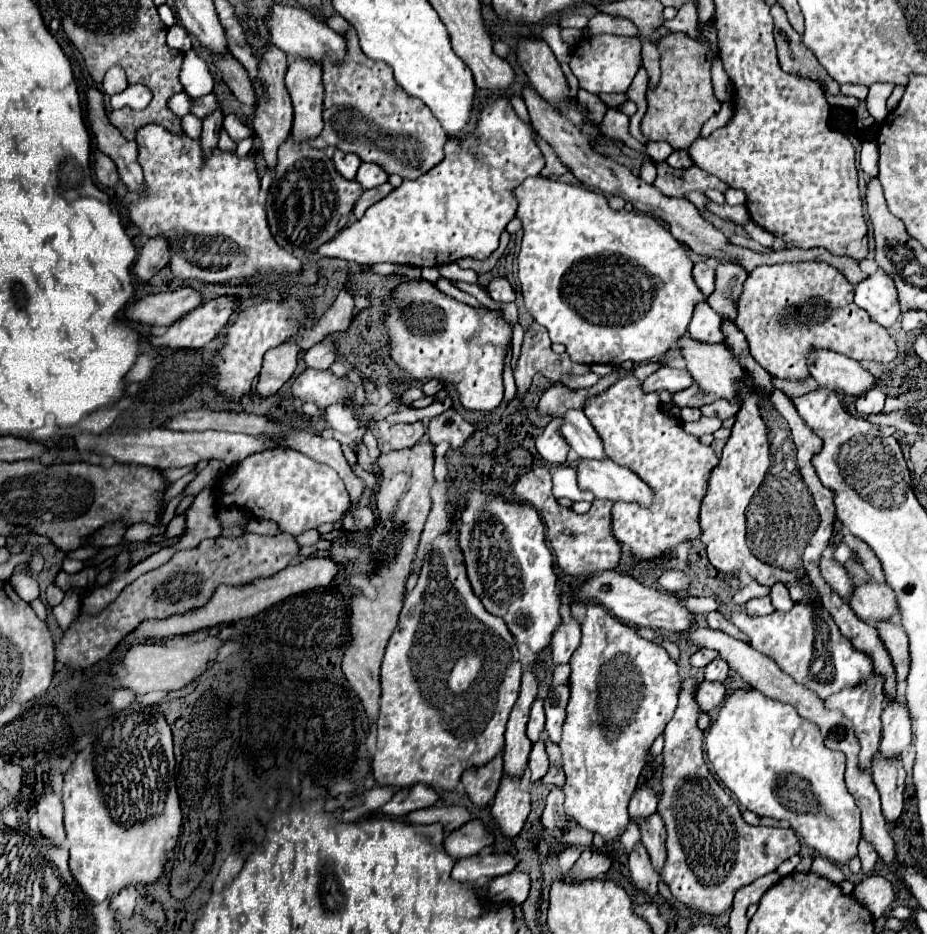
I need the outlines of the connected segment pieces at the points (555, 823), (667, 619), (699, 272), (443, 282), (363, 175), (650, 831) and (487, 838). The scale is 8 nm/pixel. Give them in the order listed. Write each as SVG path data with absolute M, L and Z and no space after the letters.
M553 789L547 797L547 805L541 817L543 827L561 843L567 845L575 845L575 847L589 847L593 833L589 833L589 829L581 829L581 825L577 825L577 821L573 821L565 809L563 809L563 789Z
M601 571L593 579L585 581L577 587L575 597L581 601L597 601L605 609L609 609L617 619L627 621L635 627L651 627L651 629L665 629L665 631L687 631L695 615L681 603L679 595L671 595L667 591L657 591L653 587L645 587L637 583L629 575L621 575L617 571Z
M705 261L695 263L695 267L693 267L693 279L695 279L695 283L699 285L699 289L707 297L715 291L715 269L709 263L705 263Z
M439 279L439 281L437 281L437 287L439 287L439 291L443 291L445 295L449 295L449 297L461 301L461 303L467 303L467 305L471 305L471 307L475 307L475 309L483 309L483 305L481 305L475 297L471 297L469 293L463 293L461 289L457 289L449 279Z
M363 163L357 171L357 177L355 181L363 187L363 189L373 189L373 187L379 187L387 181L387 173L375 165L375 163Z
M658 812L654 813L647 819L636 820L641 831L641 841L647 847L653 867L657 871L661 871L663 863L665 863L665 825Z
M469 821L461 829L447 835L445 849L451 857L461 859L477 855L481 849L493 845L493 841L495 841L493 831L489 831L481 821Z

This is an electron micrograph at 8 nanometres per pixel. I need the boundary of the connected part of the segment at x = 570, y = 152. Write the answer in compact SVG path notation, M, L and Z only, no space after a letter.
M525 85L523 87L523 101L527 105L527 111L529 111L529 117L531 117L531 125L533 129L539 133L539 137L543 137L553 149L555 153L561 157L561 161L571 169L571 173L587 187L593 187L593 189L599 189L603 191L605 195L619 195L623 197L625 201L633 203L633 207L641 213L647 213L647 215L653 215L657 219L663 219L665 223L669 223L669 229L671 229L671 235L675 239L679 239L681 243L685 243L689 249L693 249L695 253L703 255L703 257L709 257L709 259L715 259L719 263L737 263L741 265L747 273L751 273L751 269L759 267L759 265L771 265L771 263L781 263L781 261L825 261L829 265L833 265L835 269L839 269L845 279L849 283L857 283L857 281L863 281L867 275L859 269L859 263L853 261L851 257L837 257L837 255L831 255L829 251L825 249L781 249L781 251L769 251L769 253L755 253L751 249L745 249L745 247L737 247L733 245L731 241L727 241L727 237L715 229L709 221L703 219L701 211L689 203L687 199L677 199L677 197L665 197L661 191L657 191L653 185L647 185L643 179L635 177L627 167L607 159L607 157L601 157L599 153L593 151L593 145L589 145L587 141L587 135L583 135L579 131L579 127L575 127L571 123L569 117L557 113L557 109L553 109L535 89L531 89L531 85Z

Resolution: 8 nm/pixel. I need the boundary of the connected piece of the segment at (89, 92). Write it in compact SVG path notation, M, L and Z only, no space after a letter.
M95 87L85 89L85 97L87 97L87 119L91 131L95 133L97 149L113 159L113 163L119 169L119 177L129 191L141 191L143 173L141 167L137 165L135 141L127 141L125 137L121 137L121 133L109 123L105 115L105 95L99 89Z

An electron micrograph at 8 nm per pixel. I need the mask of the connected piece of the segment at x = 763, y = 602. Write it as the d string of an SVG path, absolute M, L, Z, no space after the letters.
M755 597L753 601L747 601L747 613L751 615L751 617L757 617L757 615L769 615L769 613L773 613L775 609L773 609L773 605L771 605L771 601L769 601L769 597Z

